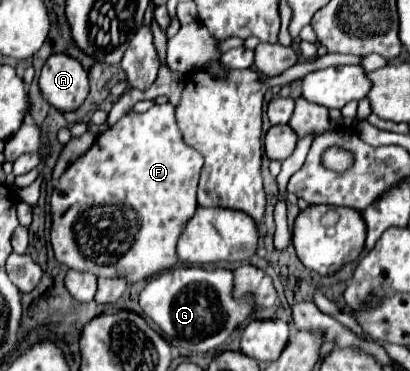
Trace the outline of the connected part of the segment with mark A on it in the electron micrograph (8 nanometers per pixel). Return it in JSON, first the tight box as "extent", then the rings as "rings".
{"extent":[38,53,88,113],"rings":[[[64,53],[48,57],[38,85],[42,99],[64,113],[76,111],[88,97],[88,73],[76,59]]]}

